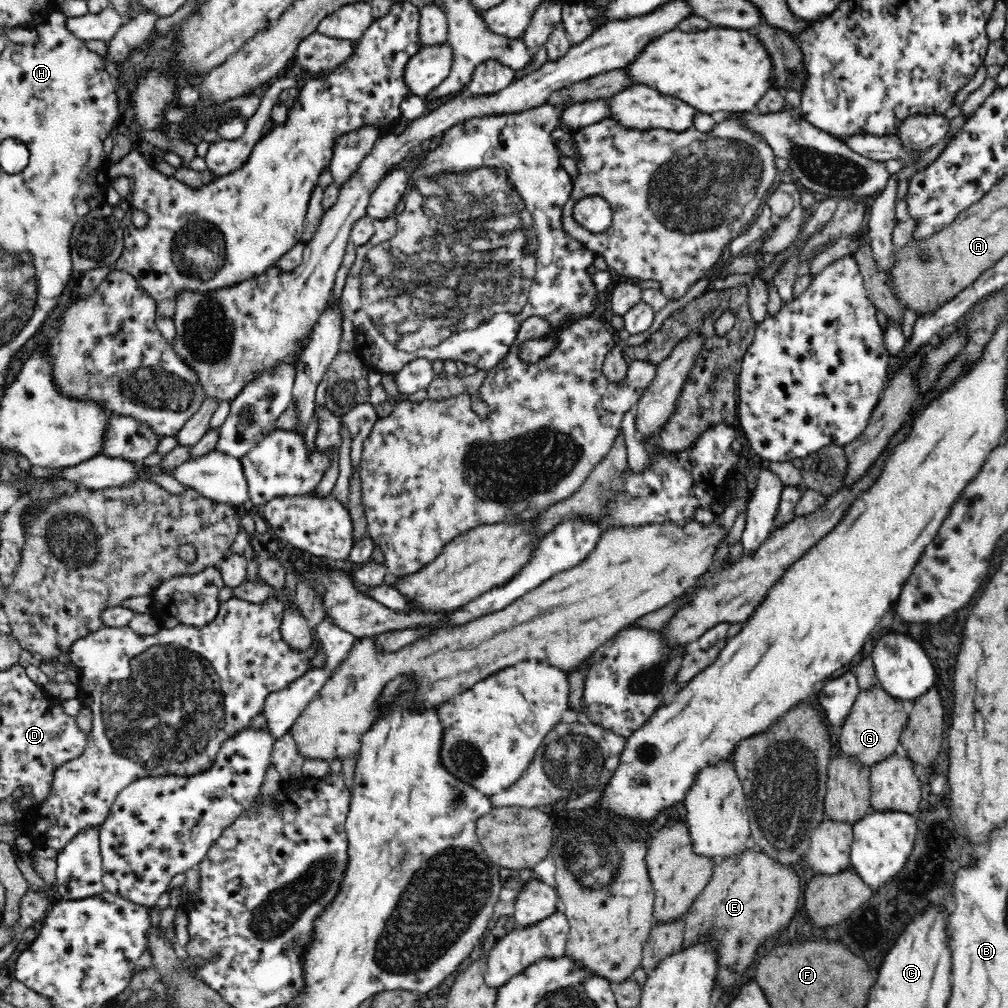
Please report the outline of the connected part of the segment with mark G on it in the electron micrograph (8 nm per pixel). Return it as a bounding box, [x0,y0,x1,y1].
[836,685,908,768]

